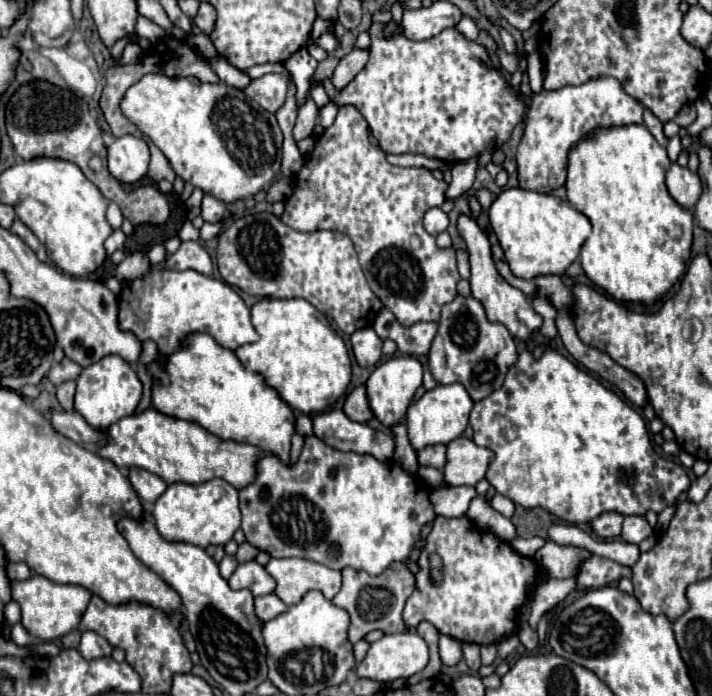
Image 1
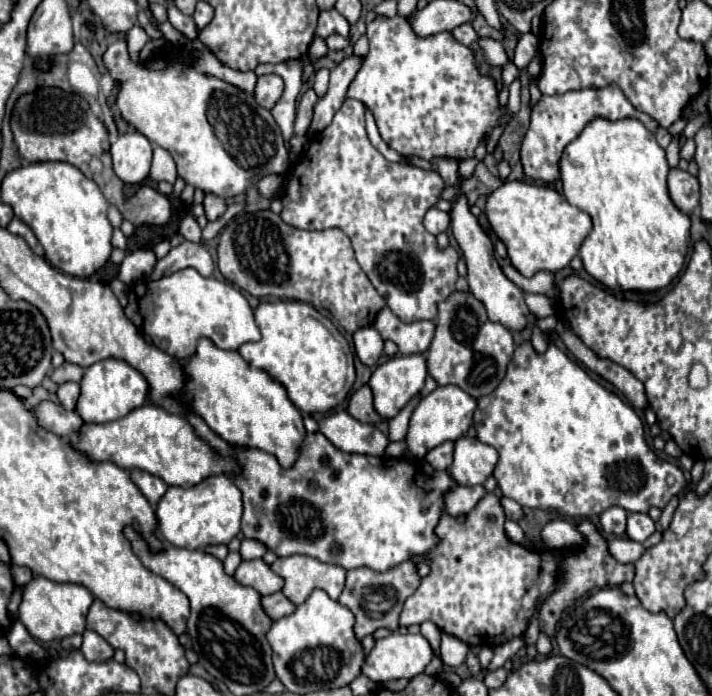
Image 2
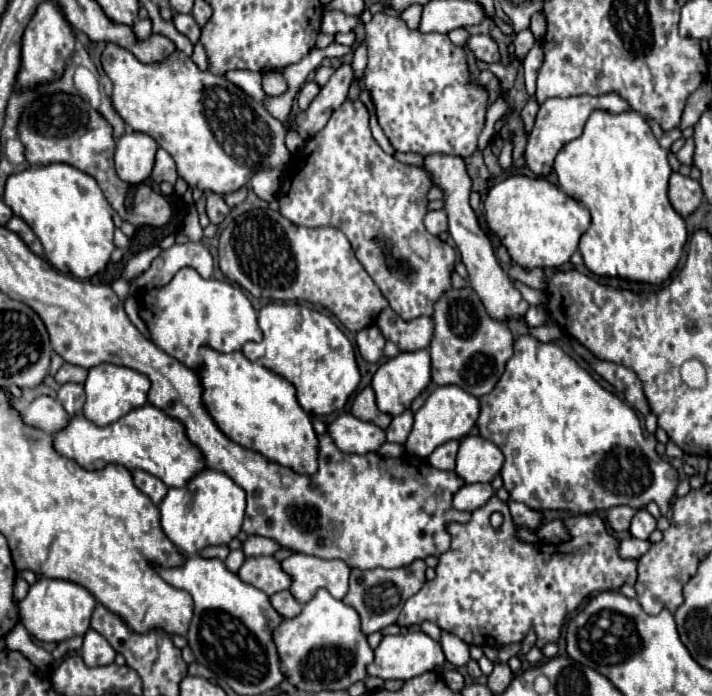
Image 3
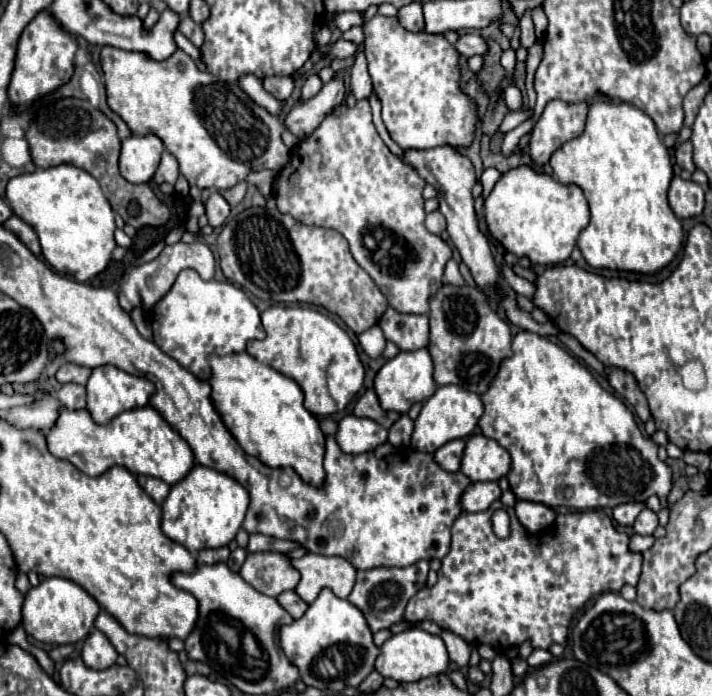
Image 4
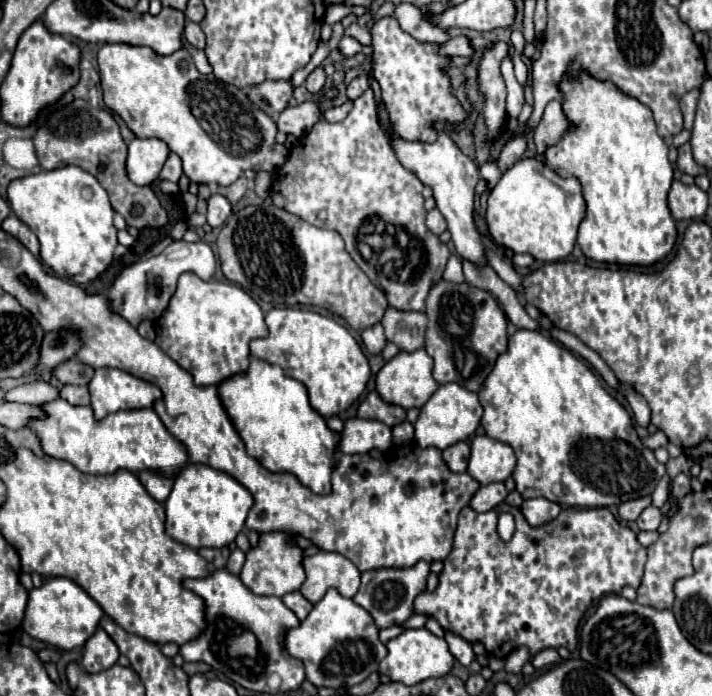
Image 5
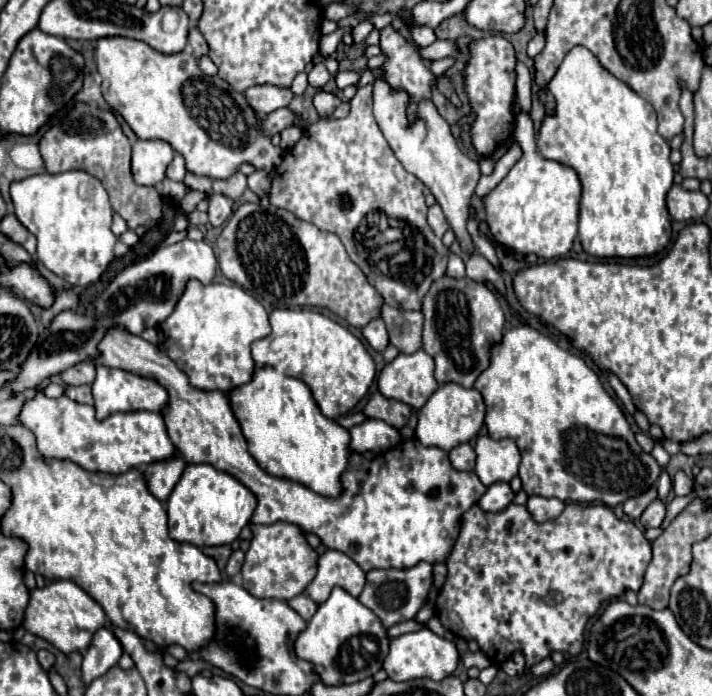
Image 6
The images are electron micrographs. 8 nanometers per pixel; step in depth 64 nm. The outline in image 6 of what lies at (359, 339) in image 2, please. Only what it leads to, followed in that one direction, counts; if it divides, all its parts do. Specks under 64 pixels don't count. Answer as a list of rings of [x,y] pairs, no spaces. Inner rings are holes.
[[[382,318],[370,320],[370,322],[362,328],[362,334],[364,334],[364,338],[368,340],[368,344],[370,344],[374,350],[378,350],[378,352],[384,352],[386,346],[390,344],[390,342],[388,342],[386,324],[384,324]]]

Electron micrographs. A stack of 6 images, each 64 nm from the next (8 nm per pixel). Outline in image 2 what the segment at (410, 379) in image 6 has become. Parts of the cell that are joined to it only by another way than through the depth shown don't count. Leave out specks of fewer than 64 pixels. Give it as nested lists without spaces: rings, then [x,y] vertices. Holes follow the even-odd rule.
[[[424,354],[396,356],[378,366],[370,378],[376,412],[394,418],[424,386],[428,376]]]

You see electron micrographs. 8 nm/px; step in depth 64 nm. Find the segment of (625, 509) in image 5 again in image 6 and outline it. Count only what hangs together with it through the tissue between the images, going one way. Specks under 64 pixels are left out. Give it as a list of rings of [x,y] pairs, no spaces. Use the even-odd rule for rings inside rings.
[[[650,486],[646,492],[642,492],[640,496],[634,496],[630,500],[624,502],[624,512],[630,516],[630,518],[640,518],[640,514],[646,510],[646,506],[658,498],[658,492],[656,492],[656,486]]]

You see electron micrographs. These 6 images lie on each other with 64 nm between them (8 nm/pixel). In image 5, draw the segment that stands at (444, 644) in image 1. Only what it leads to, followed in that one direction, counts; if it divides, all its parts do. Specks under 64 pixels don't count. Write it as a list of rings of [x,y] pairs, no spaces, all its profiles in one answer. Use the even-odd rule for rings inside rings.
[[[448,632],[444,638],[446,638],[448,646],[450,646],[450,652],[456,656],[456,660],[458,660],[462,666],[470,666],[474,660],[478,660],[482,666],[488,664],[488,658],[486,658],[486,656],[476,656],[476,654],[472,652],[472,644],[470,644],[468,640],[464,640],[464,638],[460,638],[460,636],[452,634],[452,632]]]

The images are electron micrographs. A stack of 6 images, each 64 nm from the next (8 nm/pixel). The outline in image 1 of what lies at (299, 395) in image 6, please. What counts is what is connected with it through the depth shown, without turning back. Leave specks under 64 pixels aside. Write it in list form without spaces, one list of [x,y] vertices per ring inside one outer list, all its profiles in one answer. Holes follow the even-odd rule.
[[[208,334],[188,336],[188,340],[184,342],[184,348],[180,348],[180,352],[174,352],[168,356],[166,370],[170,376],[170,384],[164,386],[160,382],[154,382],[154,388],[152,388],[152,404],[156,410],[160,410],[168,416],[182,418],[182,420],[192,420],[192,422],[196,420],[196,424],[200,424],[210,434],[214,434],[222,440],[248,442],[256,448],[276,454],[282,464],[290,462],[292,436],[296,434],[294,410],[280,398],[278,390],[274,390],[272,386],[266,384],[262,374],[246,370],[232,350],[220,348],[216,344],[216,340],[212,340],[212,336],[208,336]]]

